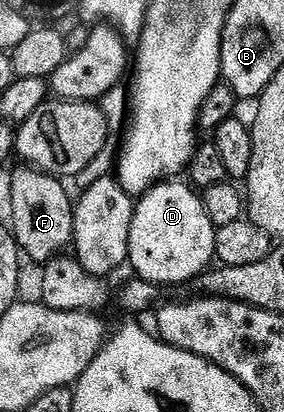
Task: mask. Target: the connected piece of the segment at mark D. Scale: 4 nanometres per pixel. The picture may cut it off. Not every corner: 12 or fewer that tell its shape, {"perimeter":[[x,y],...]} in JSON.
{"perimeter":[[188,184],[136,202],[128,264],[152,285],[200,278],[215,235]]}

